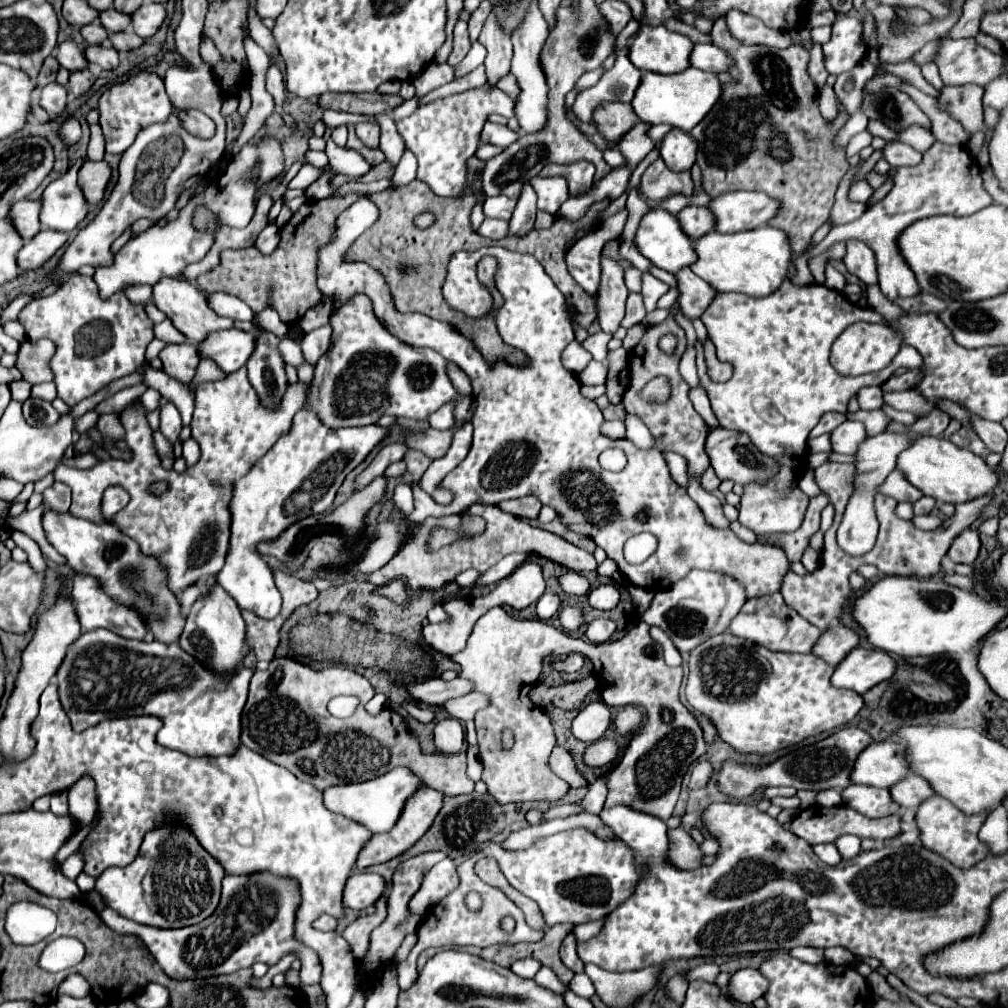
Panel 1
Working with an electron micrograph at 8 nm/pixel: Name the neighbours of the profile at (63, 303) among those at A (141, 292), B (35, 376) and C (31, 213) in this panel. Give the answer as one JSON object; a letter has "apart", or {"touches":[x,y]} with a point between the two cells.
{"A":{"touches":[130,300]},"B":{"touches":[53,353]},"C":"apart"}

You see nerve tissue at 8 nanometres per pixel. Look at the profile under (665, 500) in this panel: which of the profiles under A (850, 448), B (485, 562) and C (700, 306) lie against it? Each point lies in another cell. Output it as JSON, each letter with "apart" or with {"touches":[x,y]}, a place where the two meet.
{"A":"apart","B":{"touches":[422,523]},"C":"apart"}

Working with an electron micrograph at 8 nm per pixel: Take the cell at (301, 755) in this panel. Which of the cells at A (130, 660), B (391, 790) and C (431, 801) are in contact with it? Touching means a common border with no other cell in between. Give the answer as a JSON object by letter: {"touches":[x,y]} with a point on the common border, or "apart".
{"A":{"touches":[243,709]},"B":{"touches":[380,776]},"C":{"touches":[435,789]}}

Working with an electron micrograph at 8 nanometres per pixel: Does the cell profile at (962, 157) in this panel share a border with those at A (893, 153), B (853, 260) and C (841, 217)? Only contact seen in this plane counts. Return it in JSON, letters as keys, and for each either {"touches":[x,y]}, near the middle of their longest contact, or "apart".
{"A":{"touches":[909,165]},"B":{"touches":[871,250]},"C":{"touches":[852,220]}}

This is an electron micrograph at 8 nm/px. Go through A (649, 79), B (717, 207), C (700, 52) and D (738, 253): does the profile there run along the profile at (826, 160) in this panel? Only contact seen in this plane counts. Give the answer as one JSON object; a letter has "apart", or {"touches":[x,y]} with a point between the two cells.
{"A":{"touches":[710,110]},"B":{"touches":[755,191]},"C":{"touches":[725,52]},"D":{"touches":[785,234]}}

